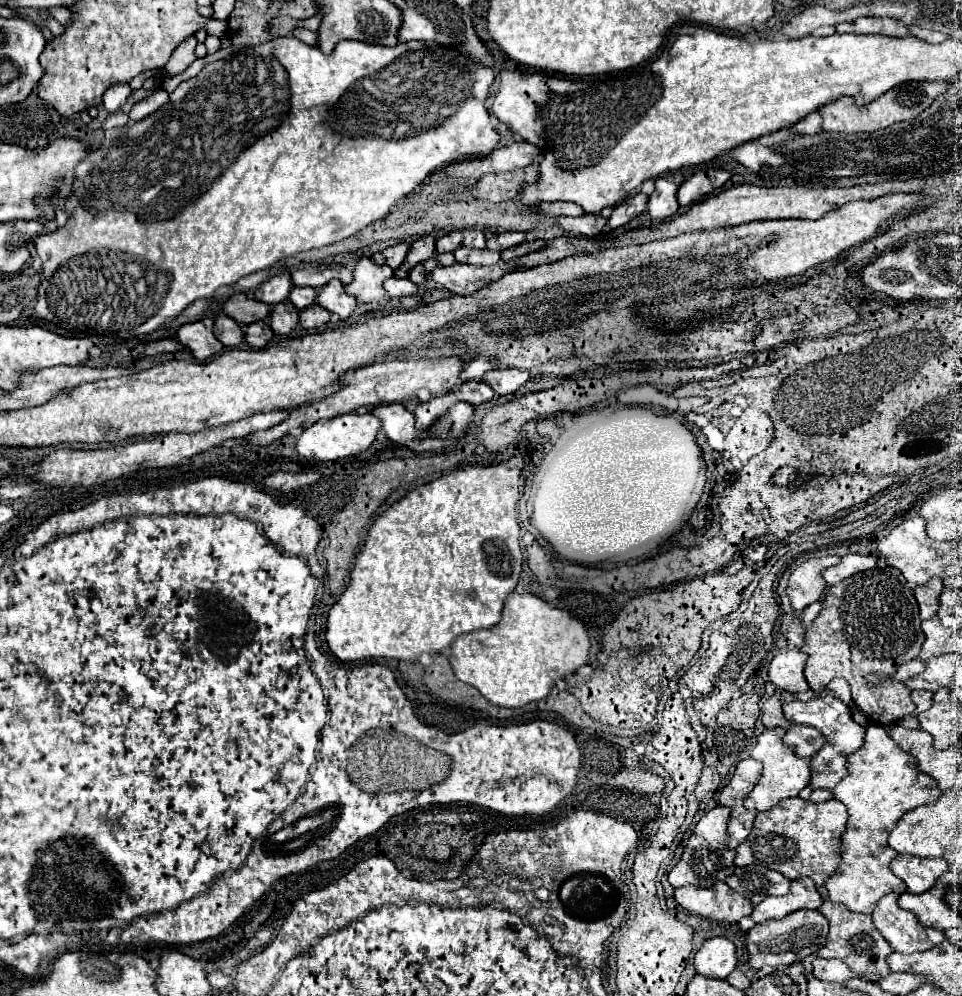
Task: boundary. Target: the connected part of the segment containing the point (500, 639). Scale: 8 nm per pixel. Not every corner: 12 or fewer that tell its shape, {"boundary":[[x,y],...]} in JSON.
{"boundary":[[513,592],[451,668],[491,704],[545,698],[587,664],[587,628]]}

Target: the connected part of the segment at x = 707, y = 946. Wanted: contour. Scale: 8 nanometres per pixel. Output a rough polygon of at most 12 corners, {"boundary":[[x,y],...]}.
{"boundary":[[723,936],[705,940],[695,970],[727,978],[735,966],[735,944]]}

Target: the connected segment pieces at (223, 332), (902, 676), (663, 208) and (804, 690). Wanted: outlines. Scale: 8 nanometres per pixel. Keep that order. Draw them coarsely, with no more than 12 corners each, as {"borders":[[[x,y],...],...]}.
{"borders":[[[229,316],[215,318],[215,336],[227,348],[243,342],[243,328]],[[921,660],[901,664],[893,678],[903,682],[917,676],[925,662]],[[681,172],[655,180],[649,216],[655,222],[677,214]],[[801,650],[779,652],[769,680],[797,700],[813,700]]]}

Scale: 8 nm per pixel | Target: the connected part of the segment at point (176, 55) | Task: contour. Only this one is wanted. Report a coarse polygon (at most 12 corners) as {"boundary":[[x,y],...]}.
{"boundary":[[195,36],[177,46],[165,64],[167,76],[181,74],[197,58]]}

